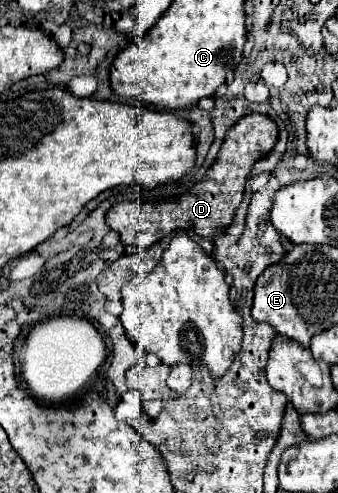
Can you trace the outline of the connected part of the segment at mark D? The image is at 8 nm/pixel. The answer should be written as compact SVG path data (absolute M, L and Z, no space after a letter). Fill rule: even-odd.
M247 114L231 130L219 150L215 164L207 170L205 178L196 183L186 193L172 199L159 202L141 202L139 200L115 204L107 214L107 224L111 230L119 232L119 238L125 246L149 248L161 238L173 234L175 230L195 232L203 238L211 238L217 230L231 226L233 216L243 200L243 190L247 176L257 160L267 156L279 138L277 124L265 114Z

